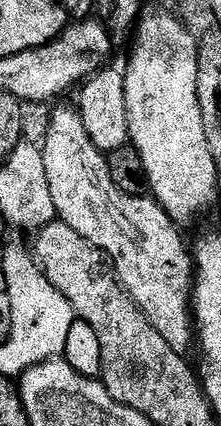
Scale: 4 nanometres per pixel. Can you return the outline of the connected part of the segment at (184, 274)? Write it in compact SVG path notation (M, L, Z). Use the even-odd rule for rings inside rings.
M76 107L73 108L57 108L49 116L49 129L45 132L45 144L41 148L43 154L43 166L47 170L47 182L51 186L51 202L55 202L55 210L57 211L57 219L62 220L67 226L71 226L71 230L75 230L75 234L79 234L83 238L87 238L87 242L91 242L109 257L113 271L117 274L117 279L121 281L125 287L126 294L137 303L139 310L147 318L147 322L151 322L151 326L155 326L155 330L159 330L159 335L167 342L167 346L171 346L171 350L182 354L188 353L189 347L195 344L195 321L193 319L193 310L191 301L193 298L193 281L195 279L195 260L185 249L185 240L181 237L182 229L174 224L173 220L156 200L149 196L132 196L131 194L123 194L123 190L119 190L119 186L115 186L115 182L111 182L111 174L109 173L109 161L106 153L100 152L95 146L95 142L91 142L91 137L87 135L87 126L83 126L83 118L80 111Z

